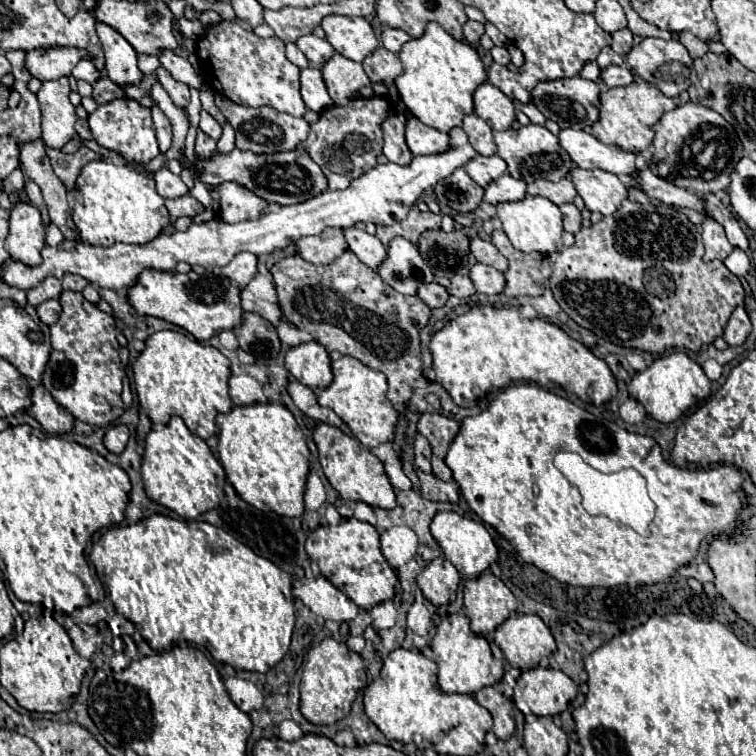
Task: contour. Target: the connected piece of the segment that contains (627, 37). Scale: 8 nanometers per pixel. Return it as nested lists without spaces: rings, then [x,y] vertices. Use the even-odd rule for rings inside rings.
[[[625,27],[625,29],[619,29],[613,33],[613,43],[611,43],[611,49],[619,55],[627,55],[627,51],[631,49],[633,45],[633,33]]]

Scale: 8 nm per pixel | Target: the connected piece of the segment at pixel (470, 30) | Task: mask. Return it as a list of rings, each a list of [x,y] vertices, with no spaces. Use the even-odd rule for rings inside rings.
[[[467,21],[463,27],[463,33],[465,33],[465,39],[469,43],[479,43],[479,37],[485,33],[485,27],[477,21]]]

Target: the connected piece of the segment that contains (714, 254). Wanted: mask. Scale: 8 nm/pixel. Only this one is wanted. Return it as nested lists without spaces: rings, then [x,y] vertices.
[[[711,217],[703,219],[703,241],[705,241],[705,257],[703,257],[705,261],[725,259],[733,251],[733,245],[727,241],[723,227]]]

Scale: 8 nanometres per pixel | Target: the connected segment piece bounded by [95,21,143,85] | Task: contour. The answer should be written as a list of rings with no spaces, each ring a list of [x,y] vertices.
[[[97,21],[95,27],[105,51],[107,77],[117,85],[125,85],[125,83],[139,85],[143,73],[137,67],[137,51],[131,47],[131,43],[107,23]]]

